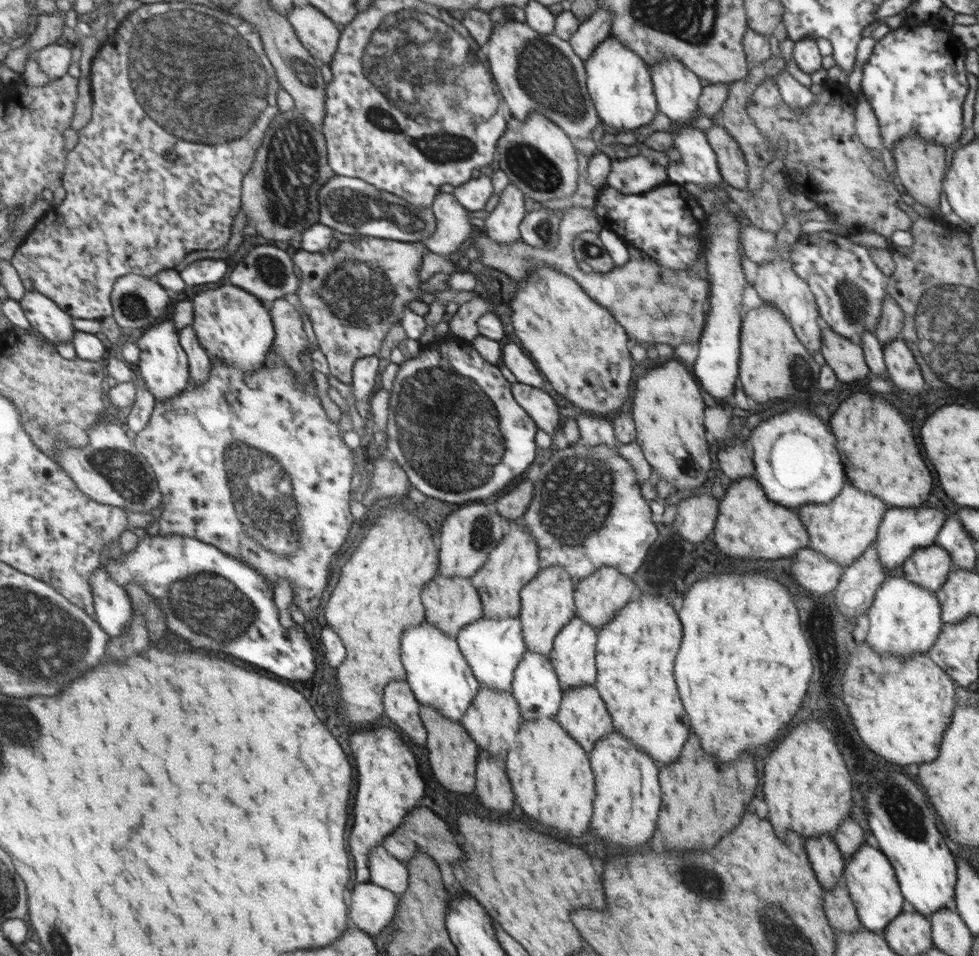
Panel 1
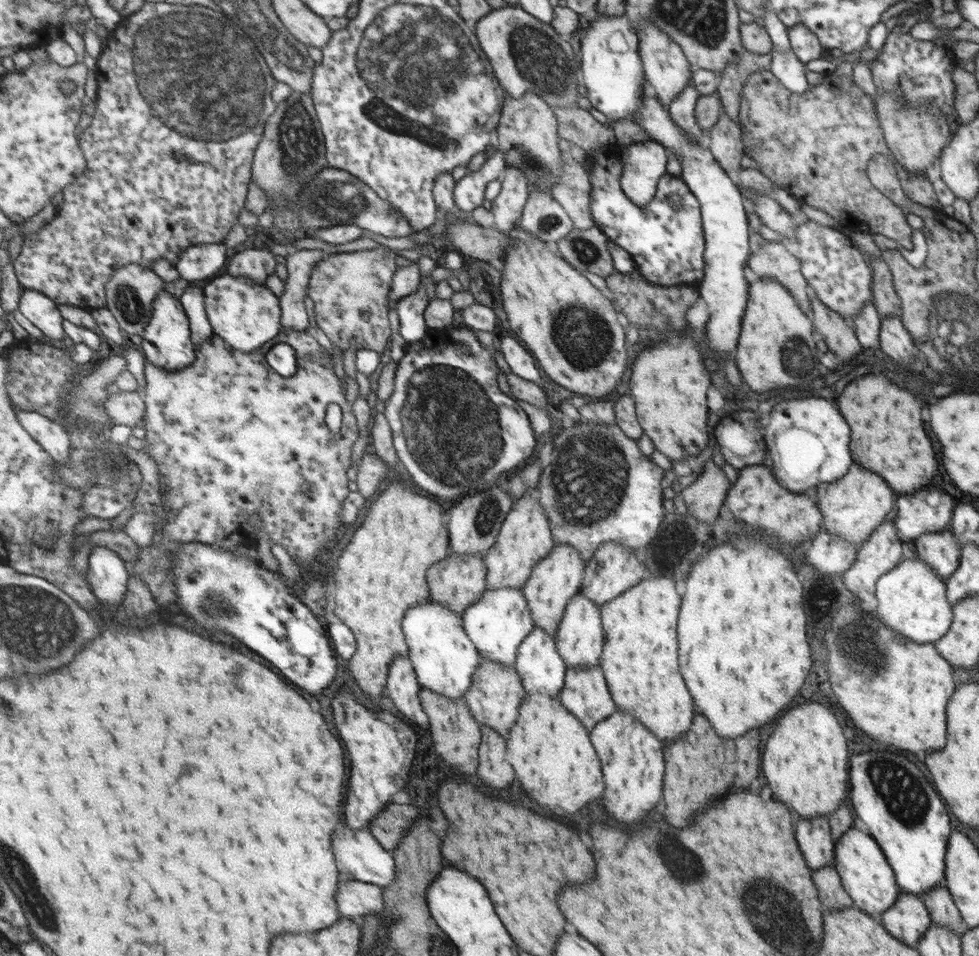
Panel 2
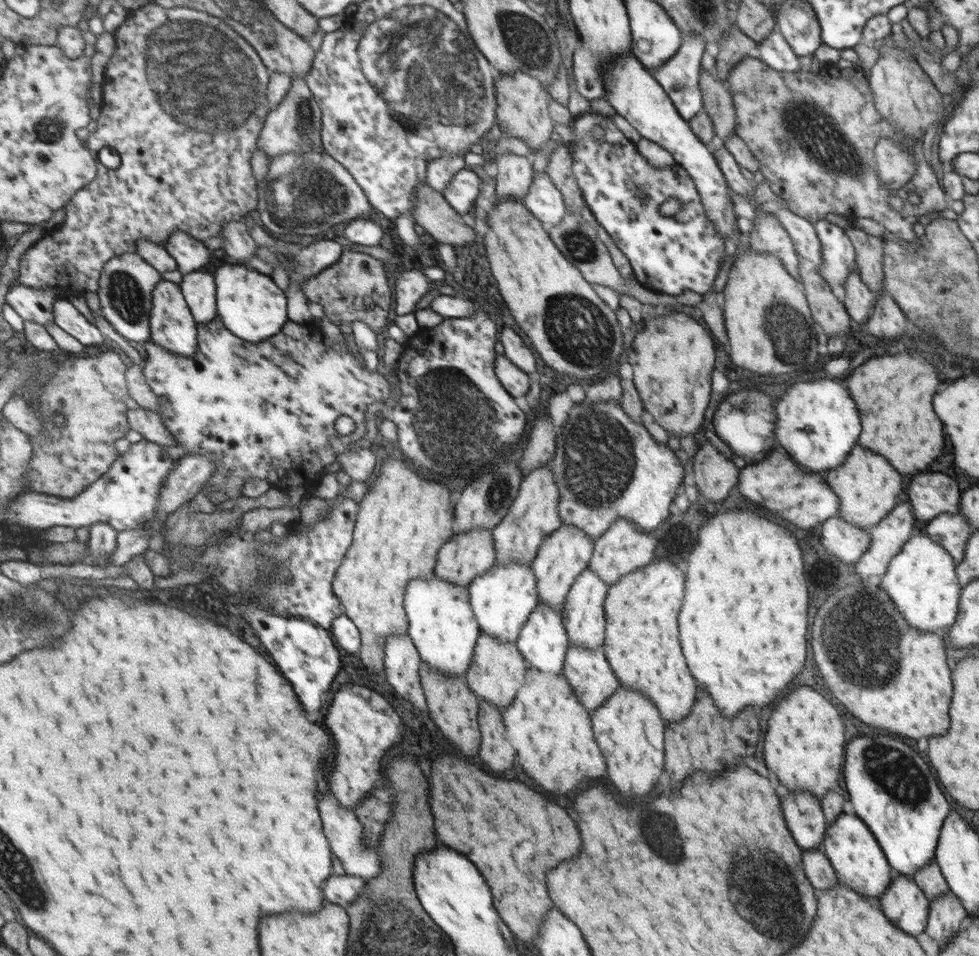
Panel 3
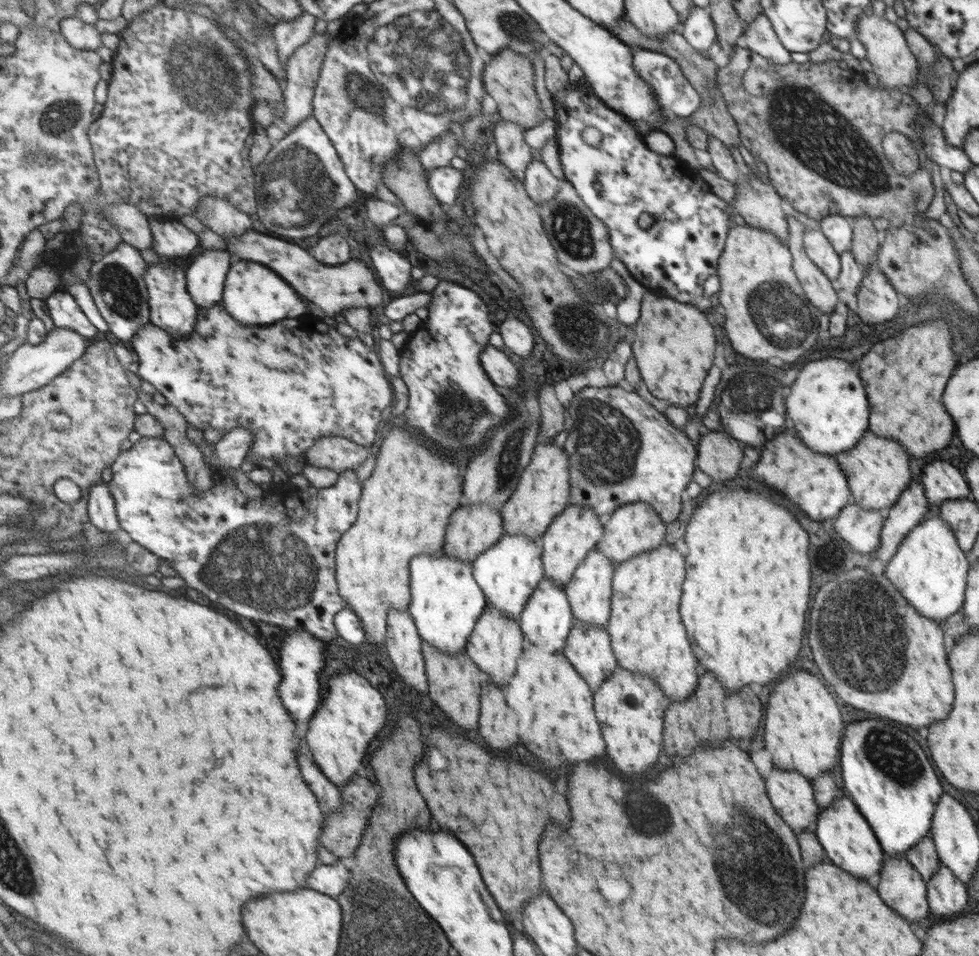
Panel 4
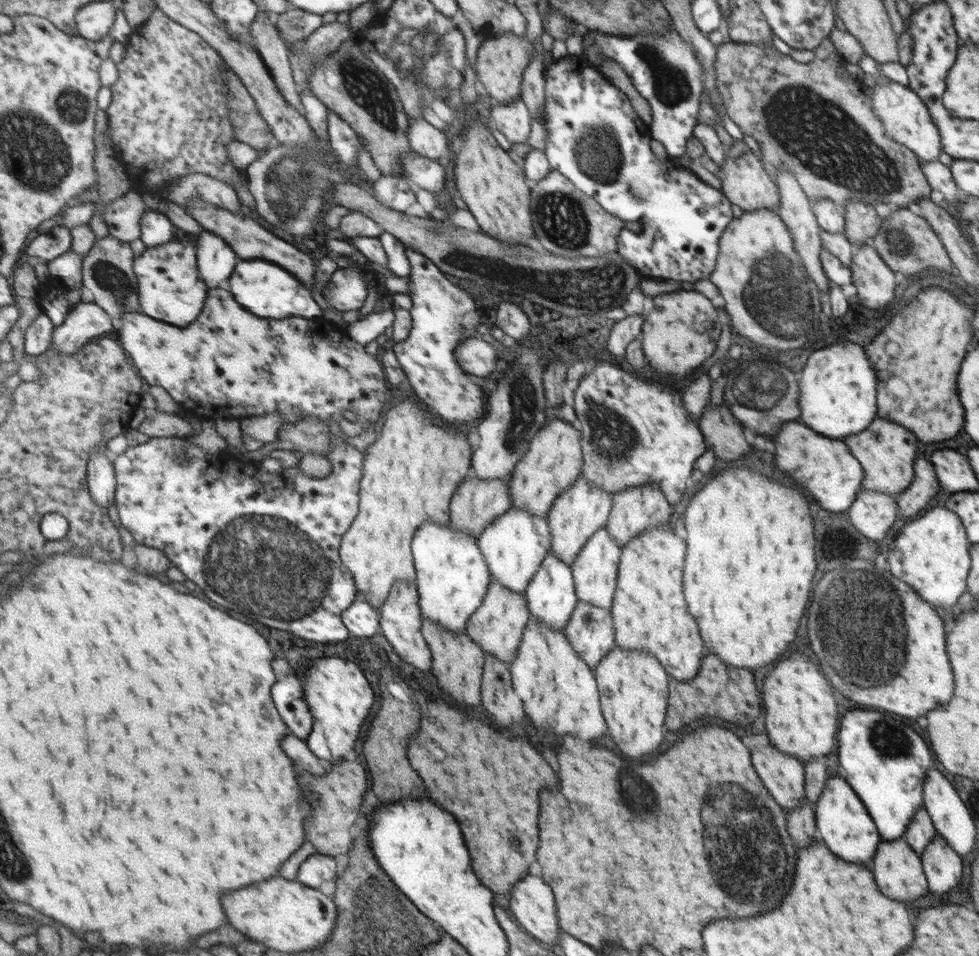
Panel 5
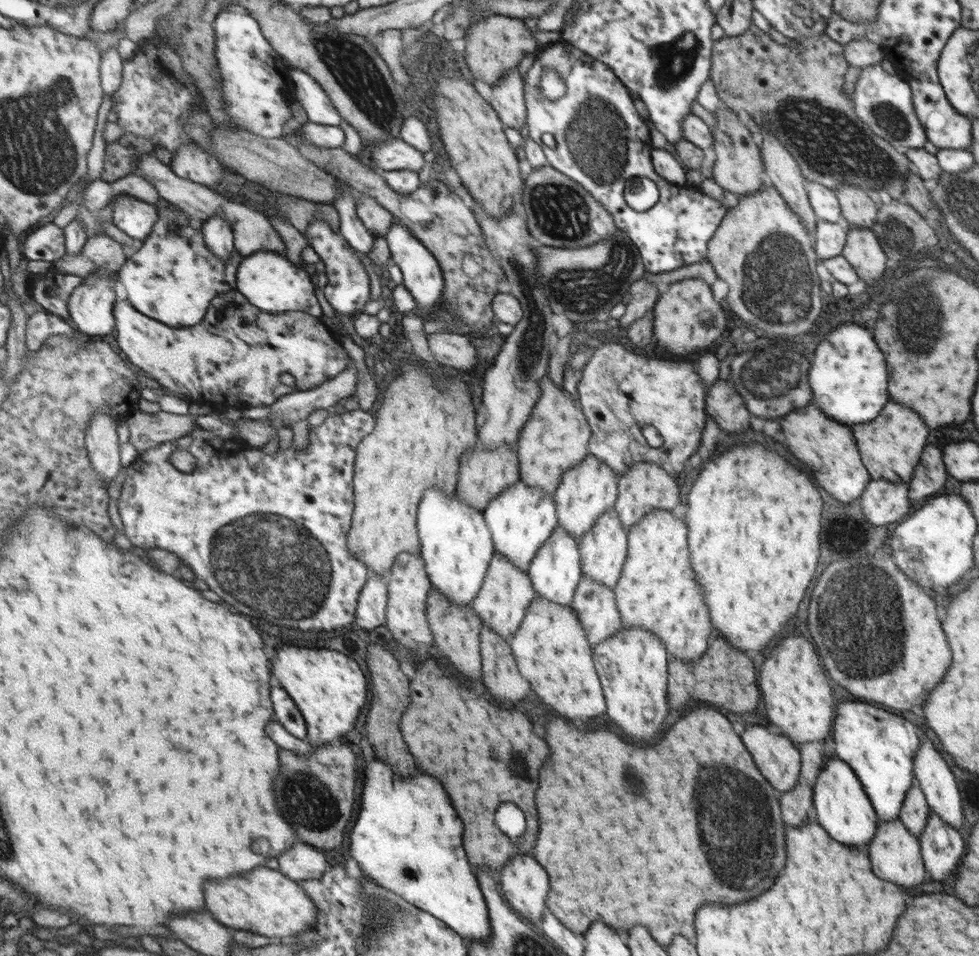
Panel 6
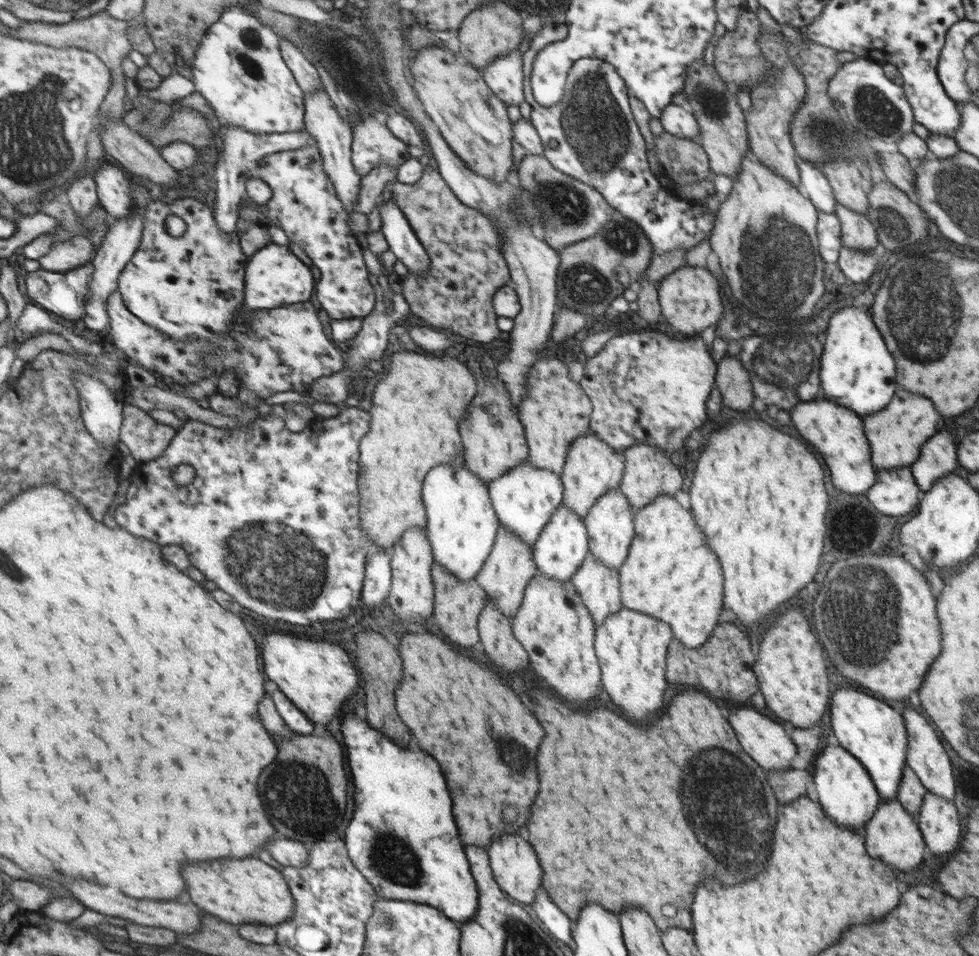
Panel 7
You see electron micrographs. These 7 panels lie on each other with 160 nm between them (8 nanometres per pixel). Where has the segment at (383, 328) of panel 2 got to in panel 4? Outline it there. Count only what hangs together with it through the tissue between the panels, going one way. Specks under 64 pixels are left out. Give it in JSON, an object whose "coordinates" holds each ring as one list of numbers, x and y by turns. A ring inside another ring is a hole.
{"coordinates":[[254,229,244,232,244,235,233,235,225,242,231,254,243,260,267,264,289,284,293,284,302,297,321,307,329,316,353,307,372,307,373,312,374,308,383,304,383,288,379,288,377,280,373,282,373,270,363,260,351,258,343,265,326,265,317,260,310,250,285,242,285,238,276,238]]}

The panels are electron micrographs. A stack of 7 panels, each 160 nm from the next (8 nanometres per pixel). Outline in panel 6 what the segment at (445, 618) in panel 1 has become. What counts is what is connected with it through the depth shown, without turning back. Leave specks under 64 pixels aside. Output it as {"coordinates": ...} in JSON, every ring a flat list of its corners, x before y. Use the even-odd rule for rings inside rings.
{"coordinates":[[503,443,502,447,484,449,481,444,467,448,459,457,455,494,474,509,481,511,507,488,518,482,518,458,515,444]]}

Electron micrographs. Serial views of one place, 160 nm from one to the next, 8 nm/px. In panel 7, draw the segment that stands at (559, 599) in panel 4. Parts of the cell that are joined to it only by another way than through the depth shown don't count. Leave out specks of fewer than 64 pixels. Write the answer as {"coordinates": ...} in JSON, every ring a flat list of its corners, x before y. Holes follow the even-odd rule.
{"coordinates":[[557,505,539,531,532,548,537,572,561,583,567,582,588,553,587,533,582,518,568,506]]}

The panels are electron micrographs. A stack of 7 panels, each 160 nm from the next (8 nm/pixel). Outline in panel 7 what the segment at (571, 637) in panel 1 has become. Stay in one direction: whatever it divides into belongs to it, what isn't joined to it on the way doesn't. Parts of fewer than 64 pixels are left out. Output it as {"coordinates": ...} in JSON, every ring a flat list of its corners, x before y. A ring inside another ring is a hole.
{"coordinates":[[614,488,603,494,582,518,587,533,588,552,594,556,594,559,599,559,605,566,616,571,619,564,624,562,623,558,627,554,627,548,630,548,629,544,633,542,631,538,634,538,634,524,631,524,632,506,619,490,620,488]]}

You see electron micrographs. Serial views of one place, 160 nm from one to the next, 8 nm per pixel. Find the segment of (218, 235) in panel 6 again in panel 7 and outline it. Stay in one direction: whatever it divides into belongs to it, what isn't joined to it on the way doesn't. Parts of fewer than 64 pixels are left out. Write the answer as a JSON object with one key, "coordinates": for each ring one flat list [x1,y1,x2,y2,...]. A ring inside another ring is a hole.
{"coordinates":[[222,126,223,146,215,165,214,174,217,191,214,215,221,230,226,233,237,231,241,200,244,199,247,192,247,180,249,179,247,172,249,172,249,164,259,163,263,157,276,152,295,150,305,145,318,146,317,141,307,133,306,129,300,130,299,132,277,134,253,134,253,132,249,131,242,126]]}

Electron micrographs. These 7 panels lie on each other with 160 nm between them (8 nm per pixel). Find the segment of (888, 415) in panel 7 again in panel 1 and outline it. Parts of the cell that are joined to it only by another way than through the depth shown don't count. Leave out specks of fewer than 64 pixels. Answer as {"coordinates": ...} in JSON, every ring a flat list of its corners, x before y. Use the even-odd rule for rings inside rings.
{"coordinates":[[849,483,847,488,843,488,843,496,839,496,839,500,831,499,827,504,808,504,797,508,797,512,799,520,809,533,807,547,837,561,845,568,878,536,877,526,881,526,885,503,874,494,853,488]]}

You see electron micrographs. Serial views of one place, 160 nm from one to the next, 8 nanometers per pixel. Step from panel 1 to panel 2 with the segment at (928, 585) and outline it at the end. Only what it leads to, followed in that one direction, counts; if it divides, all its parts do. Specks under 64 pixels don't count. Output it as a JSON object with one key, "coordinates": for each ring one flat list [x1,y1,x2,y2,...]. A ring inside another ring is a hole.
{"coordinates":[[948,528,919,535,917,539,913,540,907,551,923,559,943,580,959,564,960,546]]}

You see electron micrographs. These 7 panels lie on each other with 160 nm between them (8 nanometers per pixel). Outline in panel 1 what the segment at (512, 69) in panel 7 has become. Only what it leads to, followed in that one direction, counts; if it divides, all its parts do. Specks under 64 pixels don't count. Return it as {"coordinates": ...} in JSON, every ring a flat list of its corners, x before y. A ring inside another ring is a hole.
{"coordinates":[[507,184,500,192,496,206,483,218,485,234,496,243,510,245,520,240,519,223,526,213,522,192]]}

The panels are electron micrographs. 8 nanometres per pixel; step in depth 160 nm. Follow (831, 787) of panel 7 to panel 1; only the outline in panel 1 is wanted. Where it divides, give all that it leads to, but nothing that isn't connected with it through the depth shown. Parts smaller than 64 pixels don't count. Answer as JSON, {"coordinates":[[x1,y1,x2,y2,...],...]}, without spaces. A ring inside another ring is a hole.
{"coordinates":[[861,844,857,850,848,858,847,866,844,868,846,880,844,886,853,903,856,915,861,927,874,933,881,933,899,914,903,906,903,898,899,894,899,886,893,876,893,867,887,862,879,850]]}

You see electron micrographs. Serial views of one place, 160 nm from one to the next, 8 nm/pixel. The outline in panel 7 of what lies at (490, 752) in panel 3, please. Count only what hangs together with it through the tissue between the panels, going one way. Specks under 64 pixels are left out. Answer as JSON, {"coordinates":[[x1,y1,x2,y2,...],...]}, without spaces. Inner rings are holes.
{"coordinates":[[487,601,478,616,477,630,483,652,497,672,517,672,527,666,527,654,511,630,511,618]]}

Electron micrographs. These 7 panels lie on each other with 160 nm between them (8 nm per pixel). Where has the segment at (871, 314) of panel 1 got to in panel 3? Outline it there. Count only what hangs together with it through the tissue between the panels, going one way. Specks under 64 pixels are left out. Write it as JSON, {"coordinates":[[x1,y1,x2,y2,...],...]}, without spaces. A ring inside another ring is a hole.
{"coordinates":[[819,219,812,224,821,243,822,266,819,276,828,284,841,288,847,275,856,268,850,237,831,220]]}

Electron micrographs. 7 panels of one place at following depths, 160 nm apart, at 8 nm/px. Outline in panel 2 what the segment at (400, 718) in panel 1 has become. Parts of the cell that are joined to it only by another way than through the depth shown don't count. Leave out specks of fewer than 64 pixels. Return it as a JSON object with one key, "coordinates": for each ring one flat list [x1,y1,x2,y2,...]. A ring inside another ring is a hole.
{"coordinates":[[398,656,398,659,390,664,386,694,405,718,426,729,429,727,429,717,422,709,420,700,417,700,417,681,410,657]]}

